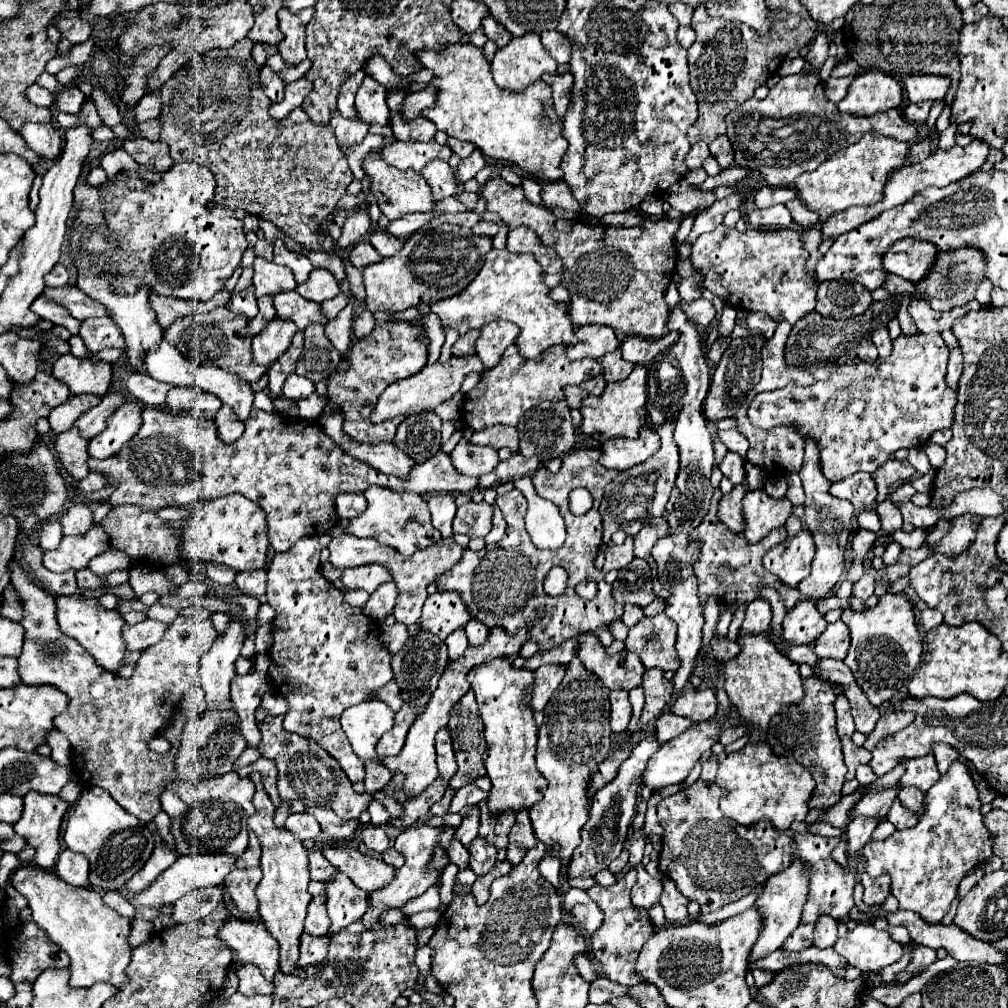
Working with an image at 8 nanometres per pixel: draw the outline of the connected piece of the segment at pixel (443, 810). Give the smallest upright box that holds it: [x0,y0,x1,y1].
[431,789,455,817]

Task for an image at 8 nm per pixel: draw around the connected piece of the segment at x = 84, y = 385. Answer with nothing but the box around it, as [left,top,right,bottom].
[53,353,113,397]

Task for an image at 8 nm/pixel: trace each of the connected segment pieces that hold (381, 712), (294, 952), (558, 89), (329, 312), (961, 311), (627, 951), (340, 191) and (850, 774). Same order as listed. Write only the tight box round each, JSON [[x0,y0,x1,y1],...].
[[341,699,393,759],[249,773,311,975],[543,73,573,119],[321,293,349,319],[909,299,984,333],[587,868,655,985],[157,37,353,251],[843,737,871,779]]

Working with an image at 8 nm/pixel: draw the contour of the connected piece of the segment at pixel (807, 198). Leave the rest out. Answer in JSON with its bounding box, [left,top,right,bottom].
[795,133,910,223]

